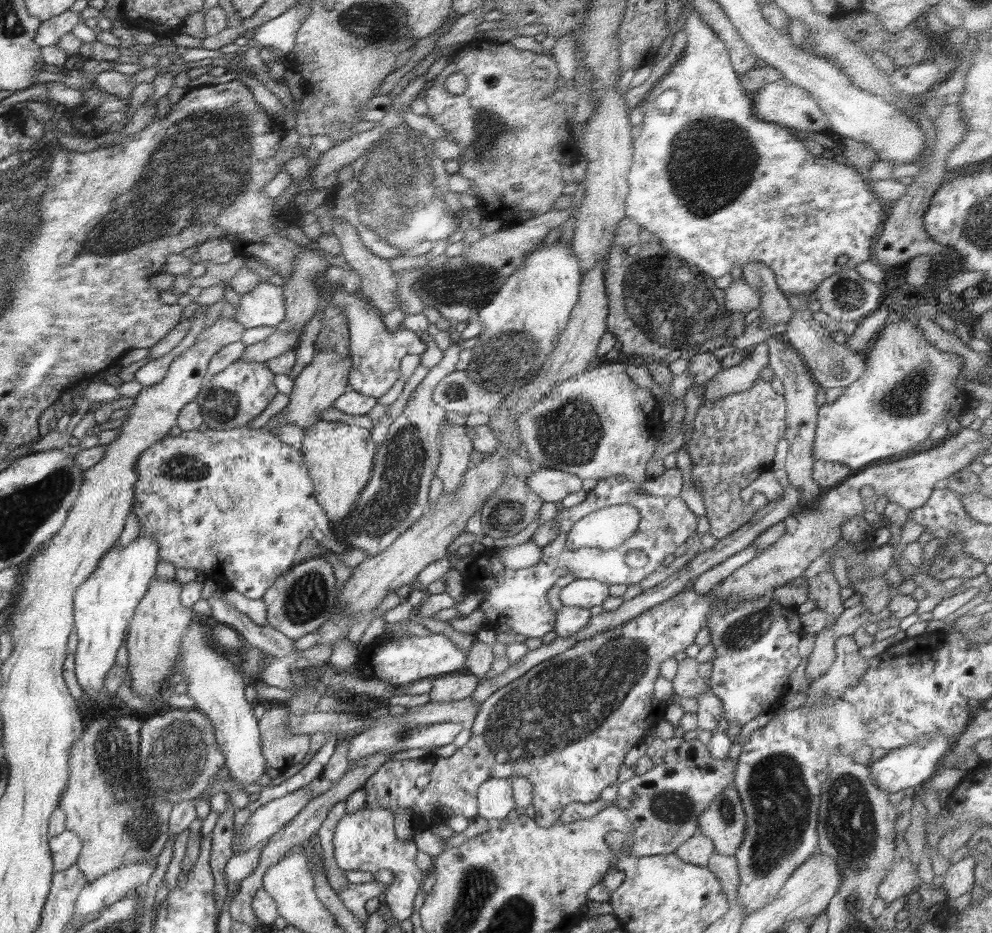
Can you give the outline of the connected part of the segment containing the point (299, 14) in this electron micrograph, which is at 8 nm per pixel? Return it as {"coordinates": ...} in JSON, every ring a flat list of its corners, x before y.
{"coordinates":[[296,5,280,16,257,27,250,45,280,50,285,57,295,45,295,38,303,20,311,13,306,5]]}

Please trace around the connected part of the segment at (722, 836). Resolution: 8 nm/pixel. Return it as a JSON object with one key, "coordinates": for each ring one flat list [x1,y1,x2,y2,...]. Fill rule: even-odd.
{"coordinates":[[724,790,697,818,699,832,712,840,715,852,735,856,743,843,747,816,738,792]]}

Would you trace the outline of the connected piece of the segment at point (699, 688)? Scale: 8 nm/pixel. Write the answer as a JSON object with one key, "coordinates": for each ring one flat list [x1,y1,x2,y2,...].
{"coordinates":[[694,658,680,660,676,678,672,680,674,694,682,698,698,698,710,692,709,680,698,674,699,663]]}

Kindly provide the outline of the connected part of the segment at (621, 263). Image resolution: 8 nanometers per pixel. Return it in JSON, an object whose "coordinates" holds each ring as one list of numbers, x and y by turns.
{"coordinates":[[630,218,623,219,618,224,618,229,614,233,614,243,610,247,610,253,606,257,606,264,603,265,604,271,604,284,606,289,606,296,608,297,608,316,606,320,607,332,614,334,617,340,622,342,622,348,619,350,628,356,640,356,640,358,652,358,654,362,662,362,666,360,668,364,674,362,674,360,690,360,690,358,700,354,702,352,713,352,715,348,721,346,731,345,736,338,739,338,744,334,746,330,745,314,740,312,728,312,724,308,723,291,719,290,714,285,714,281,710,280,706,274,696,269,694,266,686,264,686,261,678,258,678,256,668,252,658,244,658,240,654,238,654,234,646,232,640,228,640,226,632,226,632,220]]}

